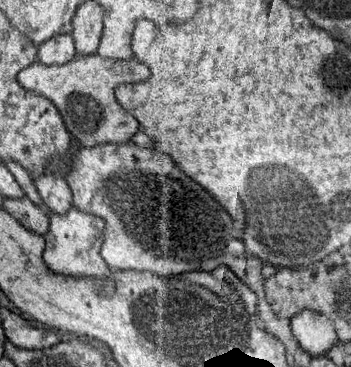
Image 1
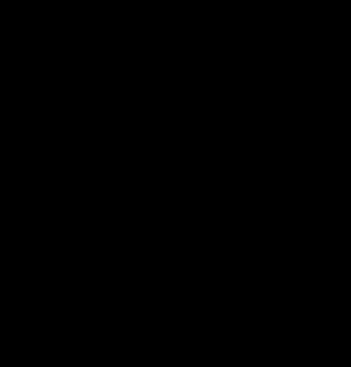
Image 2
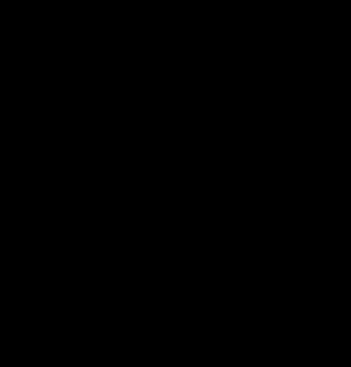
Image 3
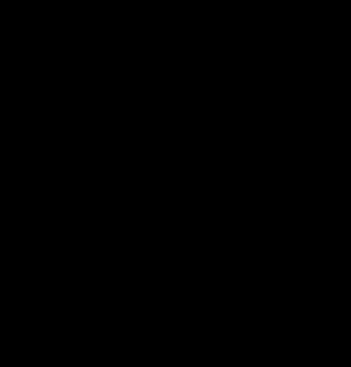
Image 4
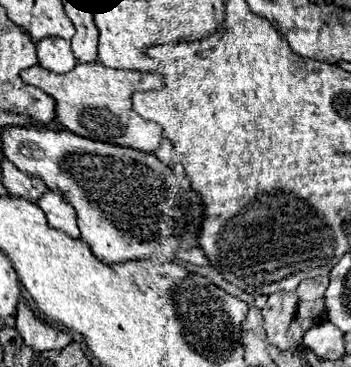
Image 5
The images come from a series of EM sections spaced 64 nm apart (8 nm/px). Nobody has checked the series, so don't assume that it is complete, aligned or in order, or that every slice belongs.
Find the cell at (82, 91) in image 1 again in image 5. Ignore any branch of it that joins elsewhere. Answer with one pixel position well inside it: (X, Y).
(91, 96)

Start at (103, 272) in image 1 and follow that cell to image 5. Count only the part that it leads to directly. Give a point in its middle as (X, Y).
(59, 213)

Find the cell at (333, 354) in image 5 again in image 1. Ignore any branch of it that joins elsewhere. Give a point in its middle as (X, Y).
(315, 332)

